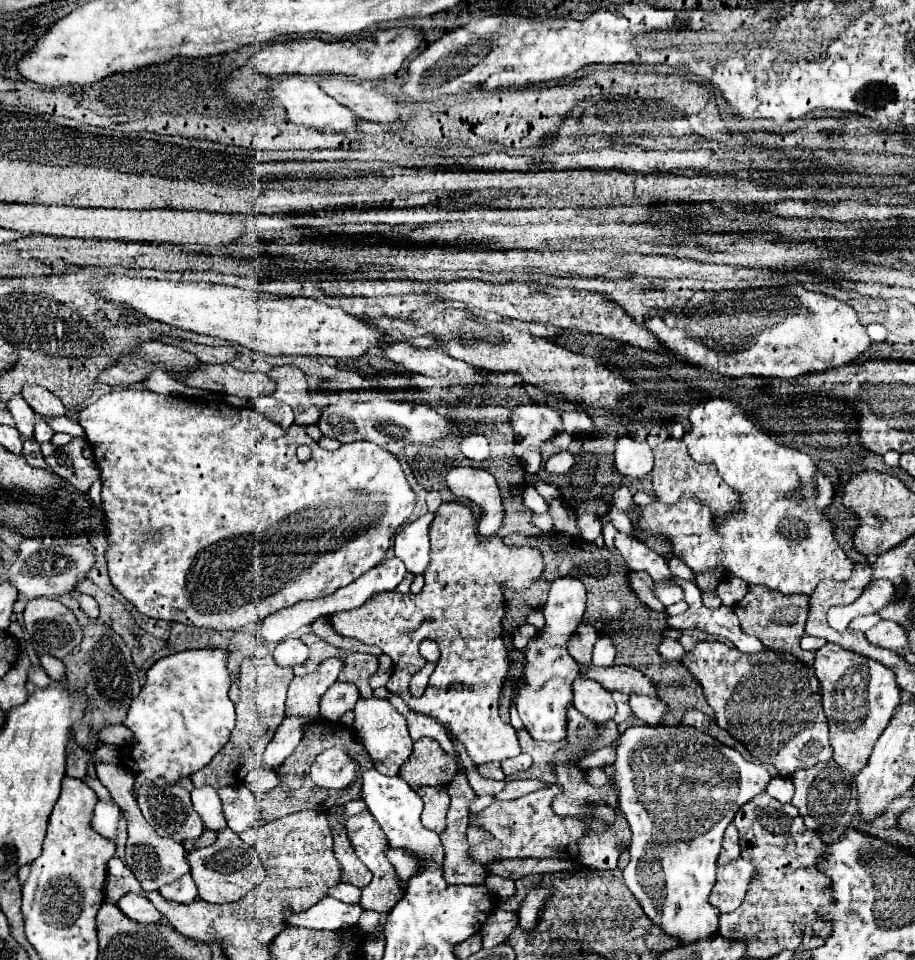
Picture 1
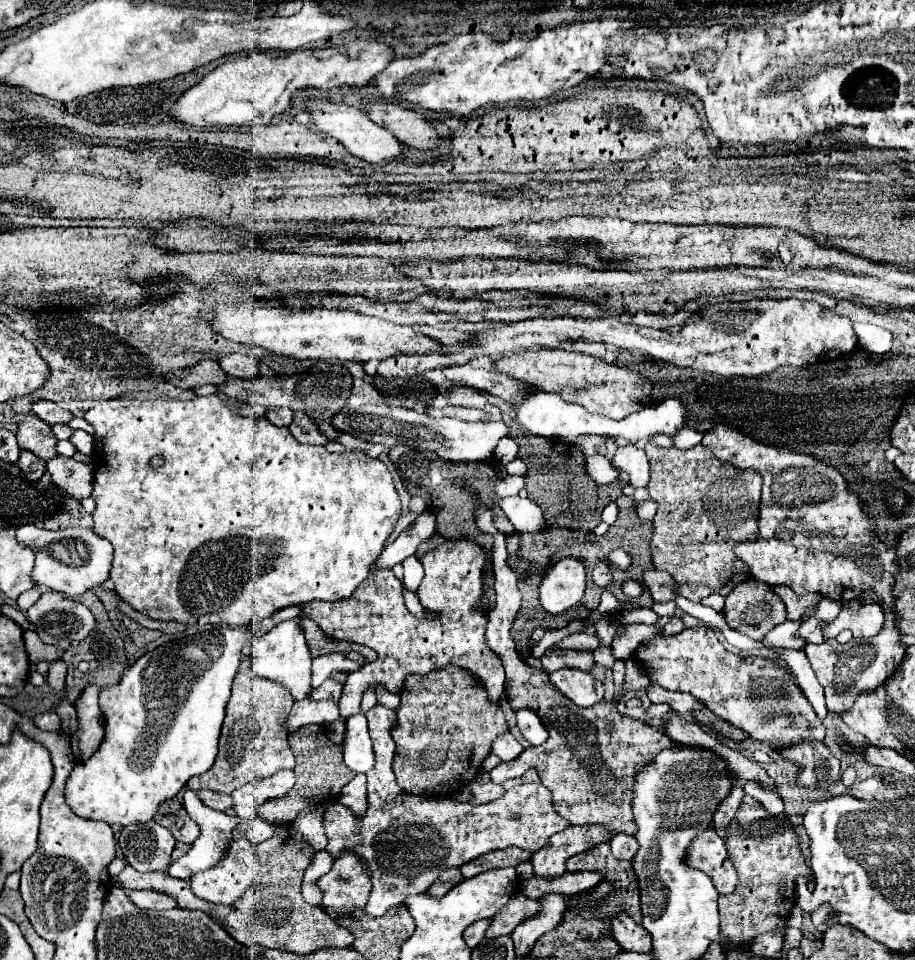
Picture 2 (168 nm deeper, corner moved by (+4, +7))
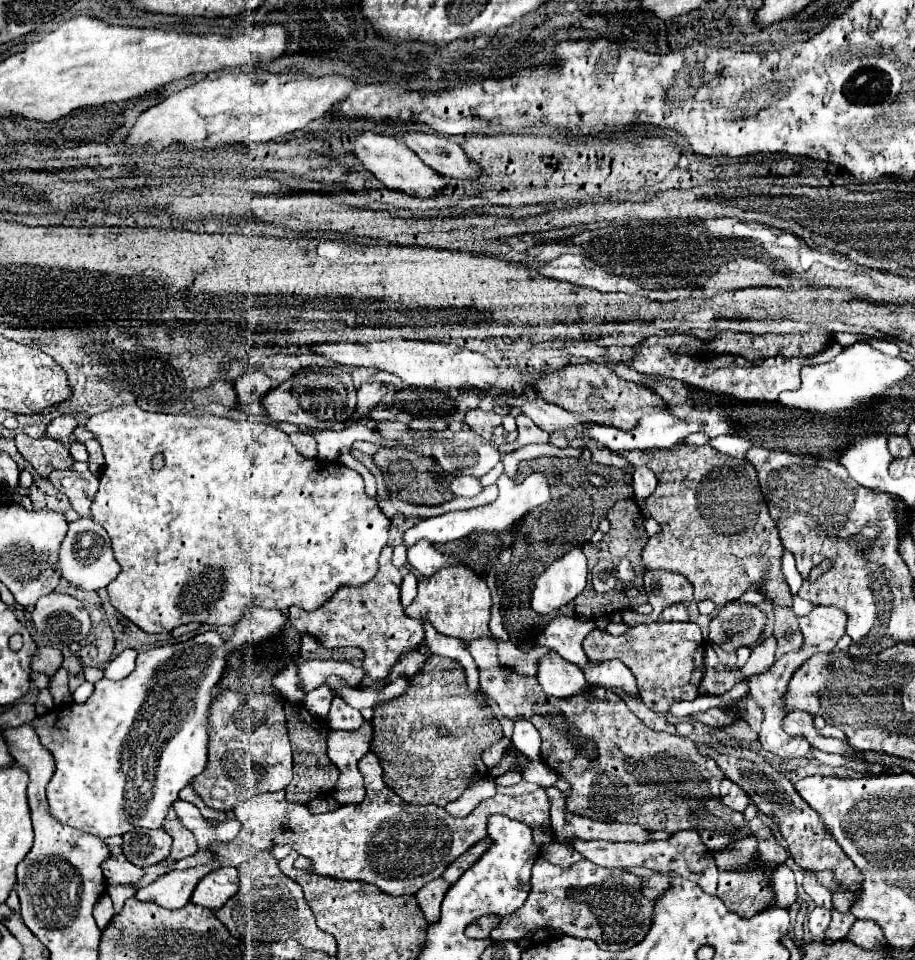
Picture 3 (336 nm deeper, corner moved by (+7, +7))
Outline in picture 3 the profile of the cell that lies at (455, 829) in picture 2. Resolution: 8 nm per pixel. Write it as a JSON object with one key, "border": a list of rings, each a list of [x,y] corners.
{"border":[[[373,752],[359,760],[359,772],[363,774],[367,790],[365,800],[361,804],[339,806],[335,812],[319,816],[311,814],[303,804],[289,802],[285,798],[285,792],[251,796],[251,800],[245,800],[233,808],[235,818],[241,824],[237,838],[227,844],[211,844],[209,850],[215,856],[211,864],[189,870],[171,870],[159,876],[149,886],[137,890],[135,896],[139,900],[155,902],[169,910],[183,908],[189,902],[199,880],[209,872],[223,866],[237,868],[259,852],[273,850],[285,844],[289,844],[293,850],[299,850],[301,856],[311,860],[311,874],[363,880],[393,896],[417,894],[421,886],[439,878],[457,856],[471,848],[471,844],[487,836],[489,814],[505,814],[513,820],[525,822],[527,826],[531,826],[535,842],[541,846],[547,844],[547,836],[543,836],[543,824],[549,824],[549,804],[543,788],[521,796],[495,794],[493,798],[483,800],[467,818],[453,818],[441,806],[411,806],[401,796],[391,792],[381,780],[383,770],[379,766],[379,758]]]}

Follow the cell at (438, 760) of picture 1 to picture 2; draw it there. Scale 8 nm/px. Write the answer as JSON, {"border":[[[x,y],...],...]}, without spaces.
{"border":[[[442,668],[442,672],[430,672],[430,676],[410,676],[406,680],[406,688],[400,694],[402,702],[398,706],[398,726],[392,736],[396,742],[394,756],[394,774],[396,782],[404,792],[410,794],[454,794],[478,774],[482,760],[490,754],[490,744],[494,738],[508,730],[504,720],[504,712],[498,704],[490,704],[486,700],[486,692],[466,676],[460,668]]]}

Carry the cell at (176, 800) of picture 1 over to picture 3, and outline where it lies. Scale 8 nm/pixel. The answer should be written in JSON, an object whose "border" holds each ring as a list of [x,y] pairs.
{"border":[[[165,820],[163,828],[173,836],[171,858],[181,860],[181,858],[193,856],[197,852],[197,840],[195,840],[195,836],[179,820]]]}

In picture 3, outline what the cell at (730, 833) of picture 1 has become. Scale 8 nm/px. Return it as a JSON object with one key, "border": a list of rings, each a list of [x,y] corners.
{"border":[[[731,780],[721,782],[721,800],[725,806],[731,806],[731,810],[735,810],[735,812],[745,812],[747,804],[749,804],[747,792]]]}

